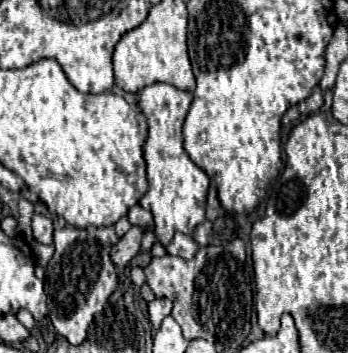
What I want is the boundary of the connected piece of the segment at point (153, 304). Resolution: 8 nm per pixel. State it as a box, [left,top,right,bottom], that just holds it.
[148,299,172,329]

